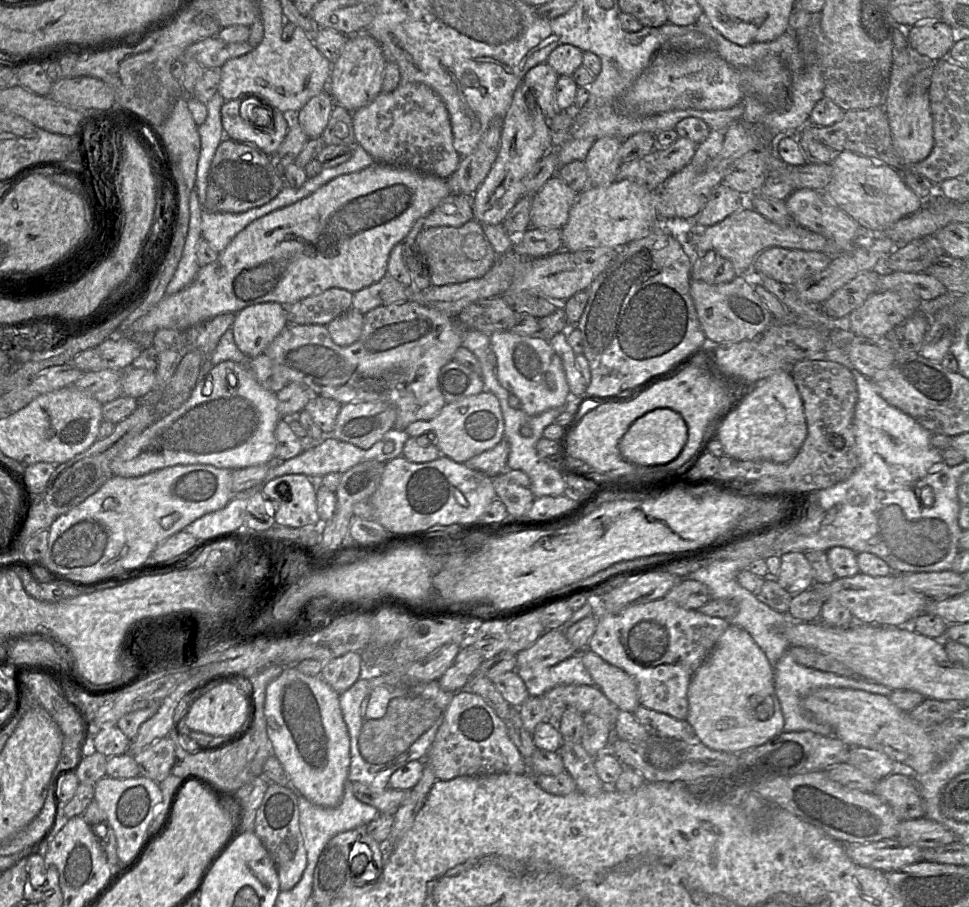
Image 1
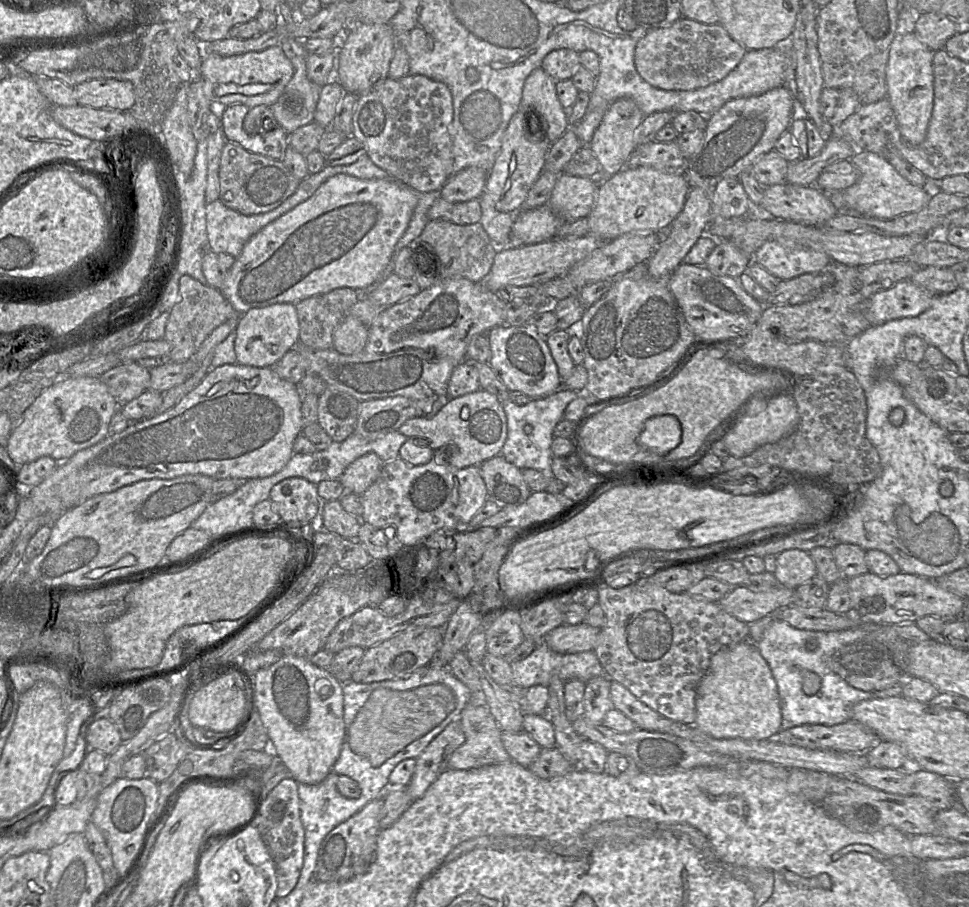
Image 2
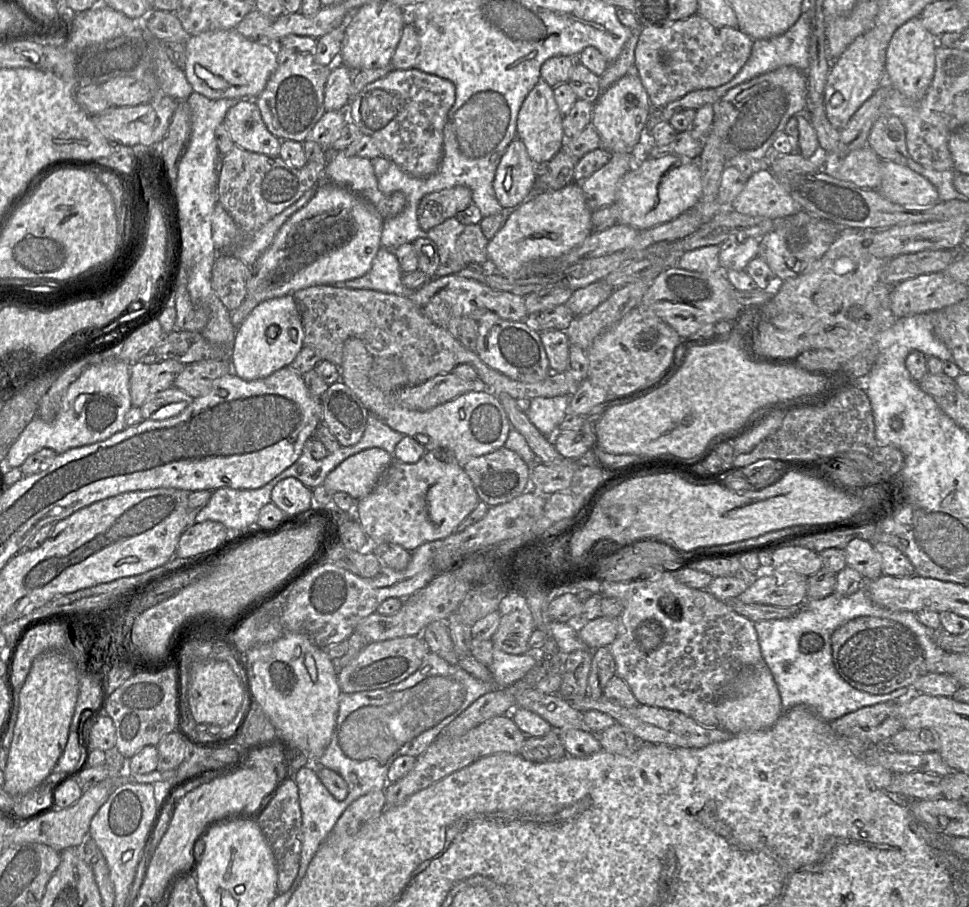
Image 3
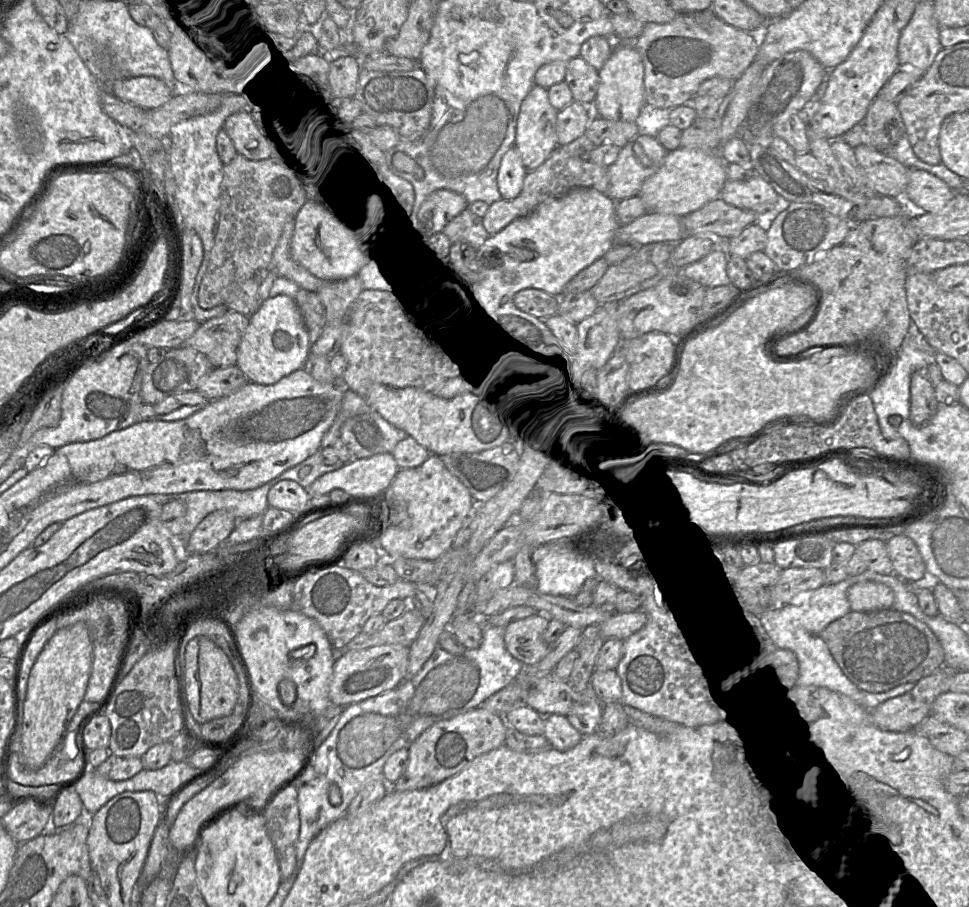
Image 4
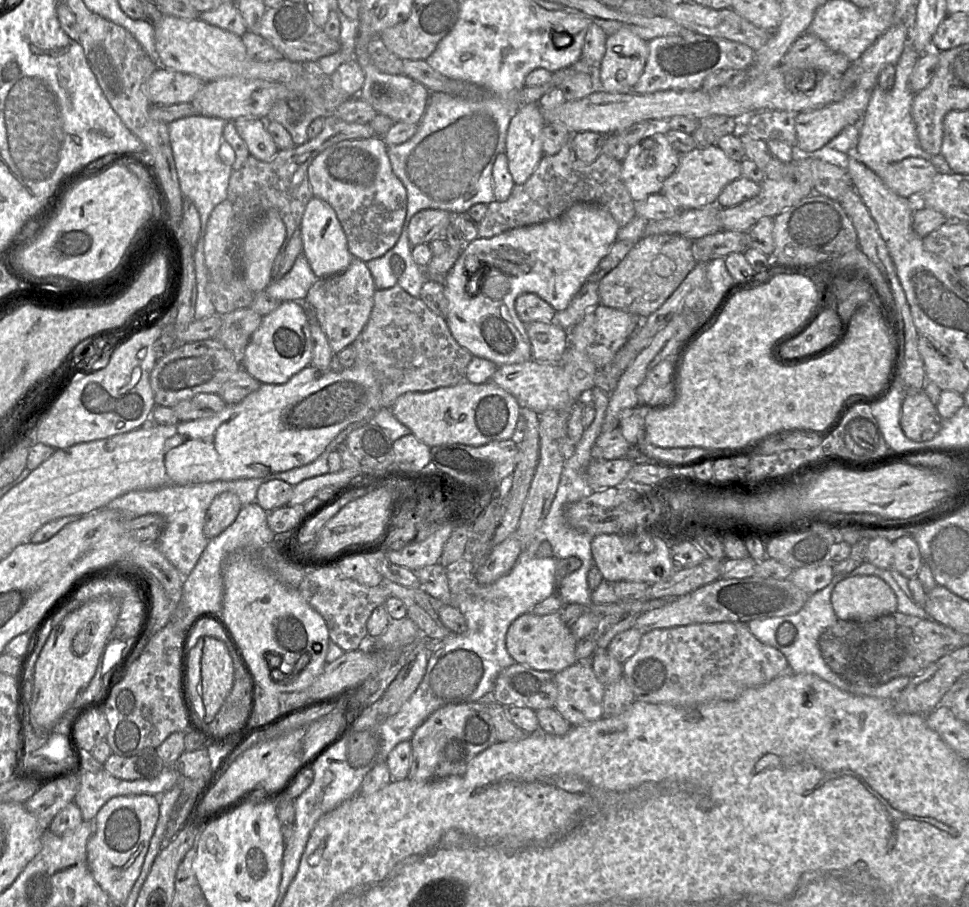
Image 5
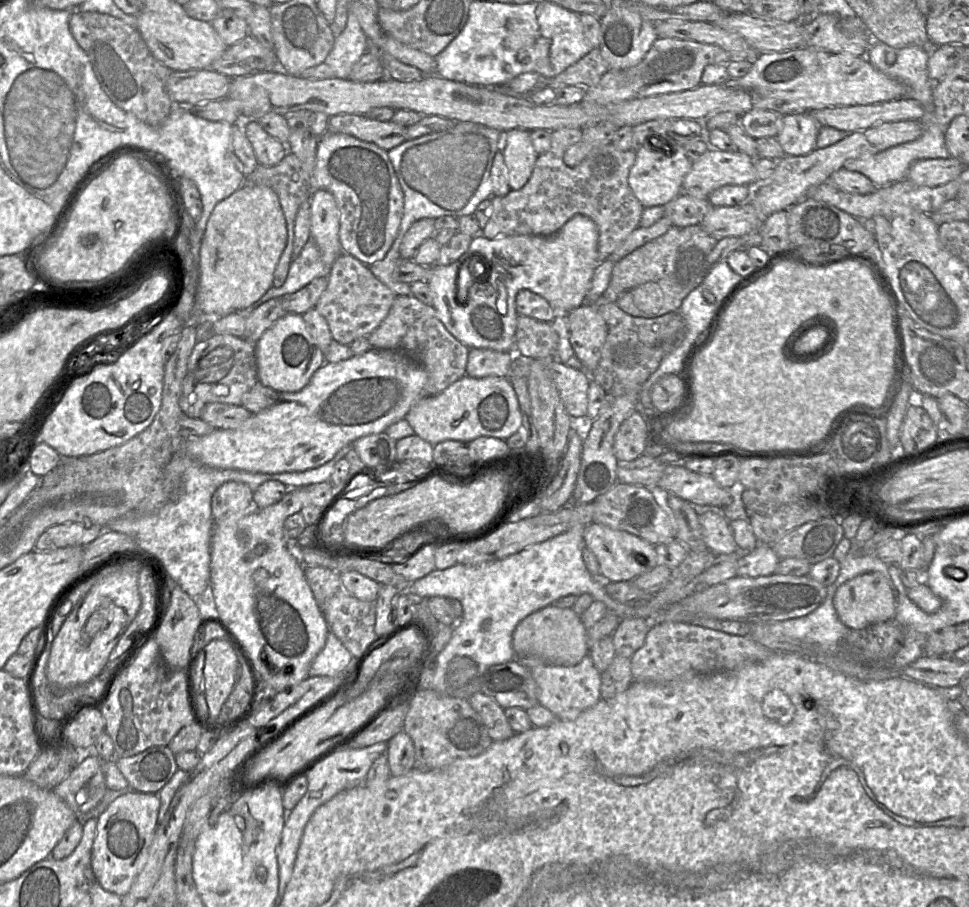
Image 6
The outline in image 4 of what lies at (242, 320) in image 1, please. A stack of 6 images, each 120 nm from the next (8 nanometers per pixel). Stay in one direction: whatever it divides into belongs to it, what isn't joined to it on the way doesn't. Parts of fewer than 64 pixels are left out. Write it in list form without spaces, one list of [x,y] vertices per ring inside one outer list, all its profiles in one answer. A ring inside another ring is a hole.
[[[286,295],[268,297],[249,317],[249,325],[237,349],[236,365],[249,382],[273,385],[303,368],[310,354],[310,347],[309,334],[294,298]]]

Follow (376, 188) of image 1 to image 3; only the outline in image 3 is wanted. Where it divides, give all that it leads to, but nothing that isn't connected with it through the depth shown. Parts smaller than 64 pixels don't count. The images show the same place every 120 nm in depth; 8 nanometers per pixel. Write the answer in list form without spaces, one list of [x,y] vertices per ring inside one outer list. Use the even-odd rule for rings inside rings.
[[[323,178],[316,186],[315,195],[281,226],[272,243],[250,267],[251,275],[246,285],[247,296],[262,302],[292,295],[308,287],[340,285],[365,275],[371,269],[381,246],[383,225],[384,218],[373,204],[349,189]]]

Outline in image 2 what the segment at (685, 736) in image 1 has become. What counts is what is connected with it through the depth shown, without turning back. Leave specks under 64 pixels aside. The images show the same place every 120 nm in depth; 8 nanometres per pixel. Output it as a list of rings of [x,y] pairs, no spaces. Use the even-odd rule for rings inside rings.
[[[617,681],[610,683],[613,707],[629,717],[638,729],[670,733],[675,721],[665,718],[635,697]]]

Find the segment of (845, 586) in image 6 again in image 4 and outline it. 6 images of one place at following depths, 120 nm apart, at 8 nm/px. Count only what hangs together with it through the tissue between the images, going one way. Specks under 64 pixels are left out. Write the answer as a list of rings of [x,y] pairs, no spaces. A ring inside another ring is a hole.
[[[860,582],[847,590],[852,612],[876,612],[891,609],[894,595],[890,588],[879,582]]]

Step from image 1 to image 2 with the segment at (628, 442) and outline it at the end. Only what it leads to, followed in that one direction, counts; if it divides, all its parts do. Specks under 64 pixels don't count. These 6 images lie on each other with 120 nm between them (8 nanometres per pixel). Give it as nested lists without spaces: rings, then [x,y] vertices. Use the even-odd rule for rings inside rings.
[[[672,415],[649,418],[639,435],[639,444],[656,454],[665,454],[679,445],[680,424]]]

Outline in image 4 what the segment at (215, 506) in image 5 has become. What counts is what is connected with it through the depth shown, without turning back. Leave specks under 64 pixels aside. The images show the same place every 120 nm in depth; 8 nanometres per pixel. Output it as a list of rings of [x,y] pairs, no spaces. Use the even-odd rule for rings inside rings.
[[[220,509],[209,513],[193,530],[188,539],[189,553],[204,553],[217,548],[233,531],[238,520]]]

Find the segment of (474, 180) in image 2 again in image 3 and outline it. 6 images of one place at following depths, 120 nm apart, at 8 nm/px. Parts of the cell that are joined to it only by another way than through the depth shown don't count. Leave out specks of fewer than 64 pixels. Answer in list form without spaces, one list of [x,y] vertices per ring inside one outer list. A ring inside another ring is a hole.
[[[455,186],[427,194],[417,208],[419,225],[427,232],[445,220],[455,217],[471,203],[471,190],[465,186]]]

